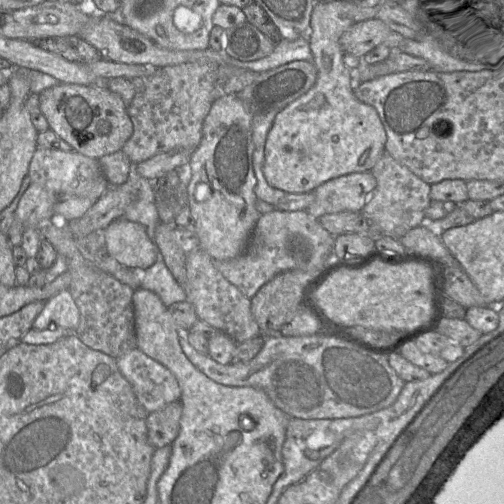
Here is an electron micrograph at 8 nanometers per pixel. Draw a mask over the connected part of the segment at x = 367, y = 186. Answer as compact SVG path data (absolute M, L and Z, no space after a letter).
M370 171L331 179L312 191L314 201L306 210L317 219L325 214L362 211L376 185L376 178Z

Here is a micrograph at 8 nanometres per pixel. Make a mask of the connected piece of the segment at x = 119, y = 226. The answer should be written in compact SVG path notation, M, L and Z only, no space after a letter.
M122 217L98 232L103 233L108 255L123 266L145 270L159 258L154 240L136 222Z

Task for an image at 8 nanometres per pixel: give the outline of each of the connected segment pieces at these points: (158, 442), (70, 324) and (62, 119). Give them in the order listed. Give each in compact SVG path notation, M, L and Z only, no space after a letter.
M178 400L149 414L146 421L147 437L155 449L171 445L176 439L182 411L181 401Z
M63 290L46 301L32 328L45 330L54 326L74 332L80 320L79 309L69 290Z
M59 83L38 94L39 105L50 130L71 146L73 151L99 160L122 150L133 134L133 125L122 98L107 85Z

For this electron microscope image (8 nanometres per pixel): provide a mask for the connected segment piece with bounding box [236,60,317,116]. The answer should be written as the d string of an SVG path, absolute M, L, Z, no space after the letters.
M295 60L258 74L258 78L236 95L243 101L253 116L278 113L287 105L305 94L316 82L317 69L313 62Z

